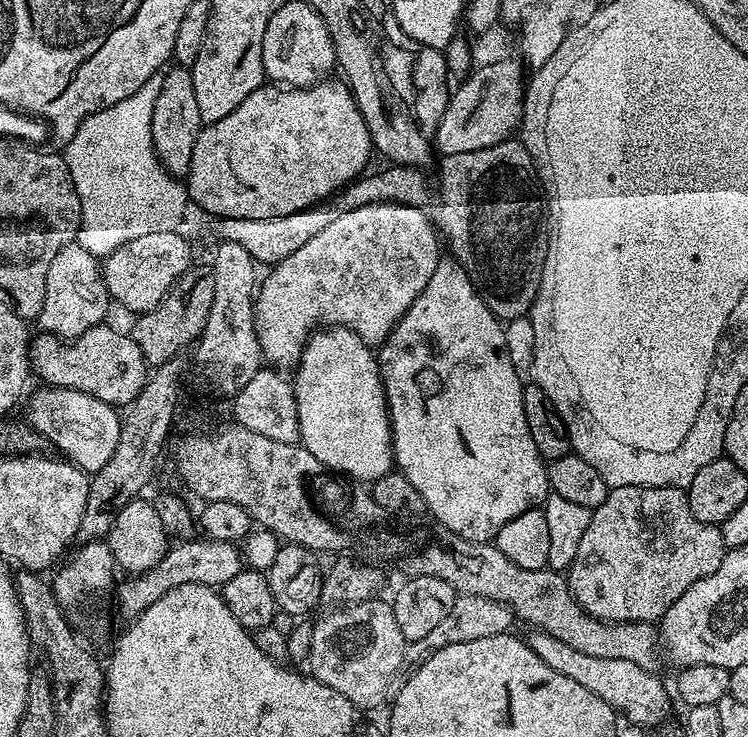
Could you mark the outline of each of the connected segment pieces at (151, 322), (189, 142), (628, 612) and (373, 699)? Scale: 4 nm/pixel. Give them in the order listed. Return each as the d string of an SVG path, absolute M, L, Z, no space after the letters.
M207 263L199 264L187 268L158 307L135 317L136 325L130 328L130 335L134 342L138 342L149 365L157 366L179 357L183 348L191 349L203 334L213 305L214 274Z
M169 67L163 76L164 81L161 82L160 88L155 89L156 101L150 109L152 145L156 151L156 157L160 159L160 165L164 167L164 171L177 178L184 178L187 177L190 170L190 158L194 154L194 142L202 127L198 114L198 101L194 94L192 74L187 67Z
M642 486L613 488L609 491L606 502L602 502L602 506L591 509L591 514L590 526L586 526L586 534L582 534L582 543L578 546L578 554L574 554L574 562L568 567L566 579L568 589L589 614L599 620L608 620L612 624L659 621L660 617L666 614L666 610L670 610L670 606L674 606L674 602L678 602L678 598L682 598L682 594L686 594L686 590L690 590L690 586L694 586L694 582L698 582L702 578L714 574L714 570L718 570L726 551L719 527L706 522L698 522L698 518L694 518L694 514L690 510L687 491L683 488L643 488Z
M375 598L357 600L347 606L336 606L333 612L328 612L316 624L316 629L310 632L310 643L306 664L309 664L310 674L318 682L330 686L330 690L338 690L342 698L350 701L355 708L369 710L376 708L384 699L387 701L388 687L392 679L400 672L402 654L406 647L406 641L402 630L398 630L398 621L394 619L391 603Z

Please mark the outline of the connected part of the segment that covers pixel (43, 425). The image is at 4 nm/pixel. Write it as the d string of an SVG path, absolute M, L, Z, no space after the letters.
M51 386L41 389L32 396L32 427L46 437L53 449L58 448L63 457L84 473L93 474L102 470L118 447L121 413L113 405L98 402L98 398L90 398L90 394L82 394L78 390Z

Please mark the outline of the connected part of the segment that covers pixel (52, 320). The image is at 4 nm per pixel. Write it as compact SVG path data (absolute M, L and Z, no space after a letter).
M73 242L58 250L58 254L54 254L54 262L50 262L50 270L46 274L46 302L42 302L38 317L39 331L65 342L77 340L79 336L86 334L86 330L105 323L107 316L104 315L108 312L108 304L110 305L110 297L104 285L101 261L80 243Z

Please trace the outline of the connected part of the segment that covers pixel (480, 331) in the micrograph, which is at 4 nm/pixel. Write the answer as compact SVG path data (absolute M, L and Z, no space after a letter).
M442 258L436 263L430 282L426 282L426 290L414 298L410 310L394 326L383 344L378 348L380 377L384 383L384 393L388 399L388 416L392 420L392 459L395 467L406 478L410 478L414 490L422 494L425 509L430 513L439 527L450 530L470 542L483 544L495 541L498 530L510 522L510 518L518 518L518 514L526 514L526 510L540 508L550 495L548 486L548 470L546 462L538 454L538 446L534 446L534 438L530 438L530 426L526 426L526 414L522 410L522 394L525 381L516 373L516 364L512 361L512 352L508 349L508 336L504 333L505 325L482 302L476 287L470 282L464 266L451 258Z

